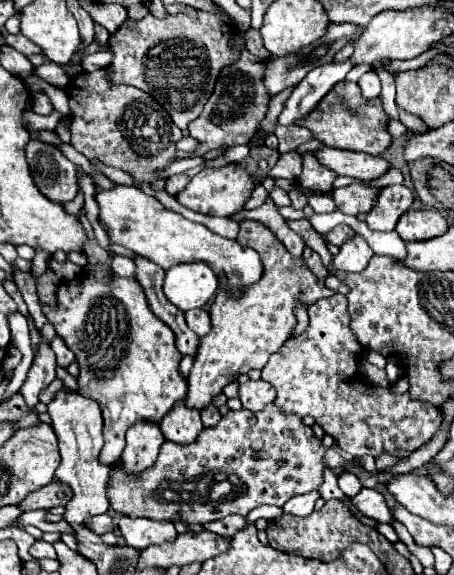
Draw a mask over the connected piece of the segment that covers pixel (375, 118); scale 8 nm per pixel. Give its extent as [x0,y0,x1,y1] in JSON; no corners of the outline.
[297,81,393,157]

